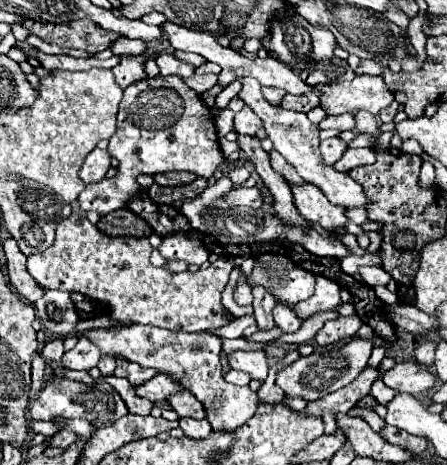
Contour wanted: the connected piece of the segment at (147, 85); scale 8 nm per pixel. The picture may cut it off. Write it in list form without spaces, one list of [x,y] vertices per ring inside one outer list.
[[[178,76],[144,78],[124,90],[118,110],[118,128],[110,138],[108,152],[120,160],[116,168],[118,174],[114,178],[104,178],[98,184],[88,184],[80,192],[78,204],[84,212],[94,210],[100,216],[106,216],[126,206],[128,200],[132,200],[140,190],[136,180],[140,174],[154,176],[162,172],[186,170],[208,178],[216,172],[218,164],[224,162],[210,108],[206,108],[202,98]]]

